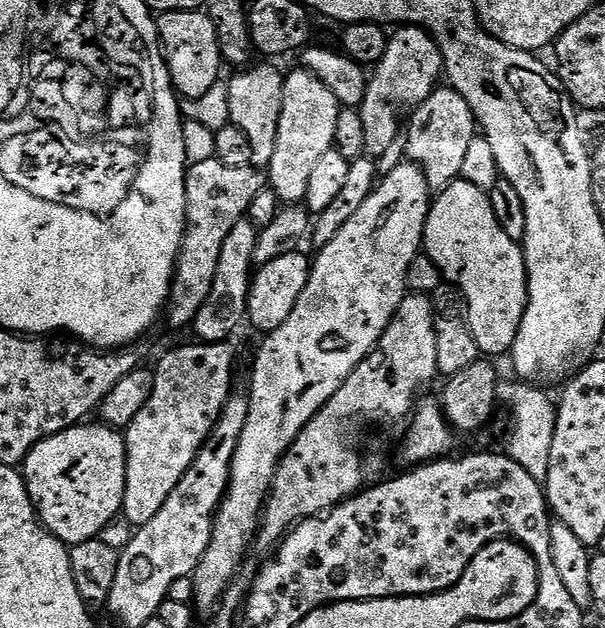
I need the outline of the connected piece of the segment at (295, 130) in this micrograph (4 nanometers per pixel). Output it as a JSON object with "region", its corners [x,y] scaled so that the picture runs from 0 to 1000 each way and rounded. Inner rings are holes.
{"region":[[[491,110],[469,119],[466,186],[460,193],[460,218],[453,250],[443,258],[440,285],[464,325],[501,325],[506,301],[512,301],[512,282],[519,275],[532,244],[550,239],[554,205],[564,167],[511,113]]]}

